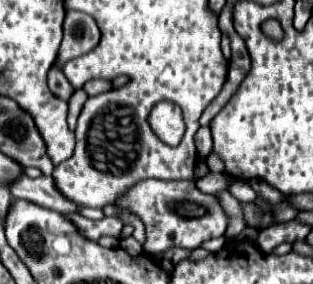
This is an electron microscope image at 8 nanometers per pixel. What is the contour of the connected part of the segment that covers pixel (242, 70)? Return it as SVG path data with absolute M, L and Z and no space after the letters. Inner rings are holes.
M230 40L230 50L232 50L232 58L230 58L230 66L228 66L228 76L226 82L220 90L220 94L206 106L206 110L200 116L200 124L208 126L208 122L212 120L212 116L216 116L216 112L220 112L220 108L230 100L232 92L238 88L238 84L242 82L242 78L248 74L250 68L250 58L246 54L246 48L242 46L242 40Z

